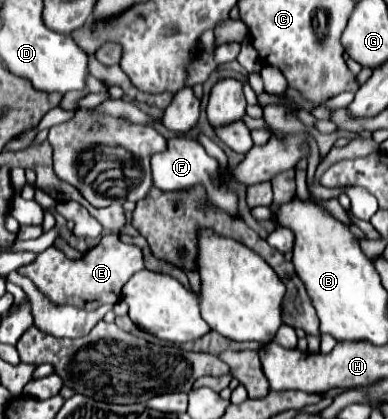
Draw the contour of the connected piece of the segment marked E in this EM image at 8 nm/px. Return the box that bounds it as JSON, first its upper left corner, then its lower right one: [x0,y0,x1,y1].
[18,235,143,309]

